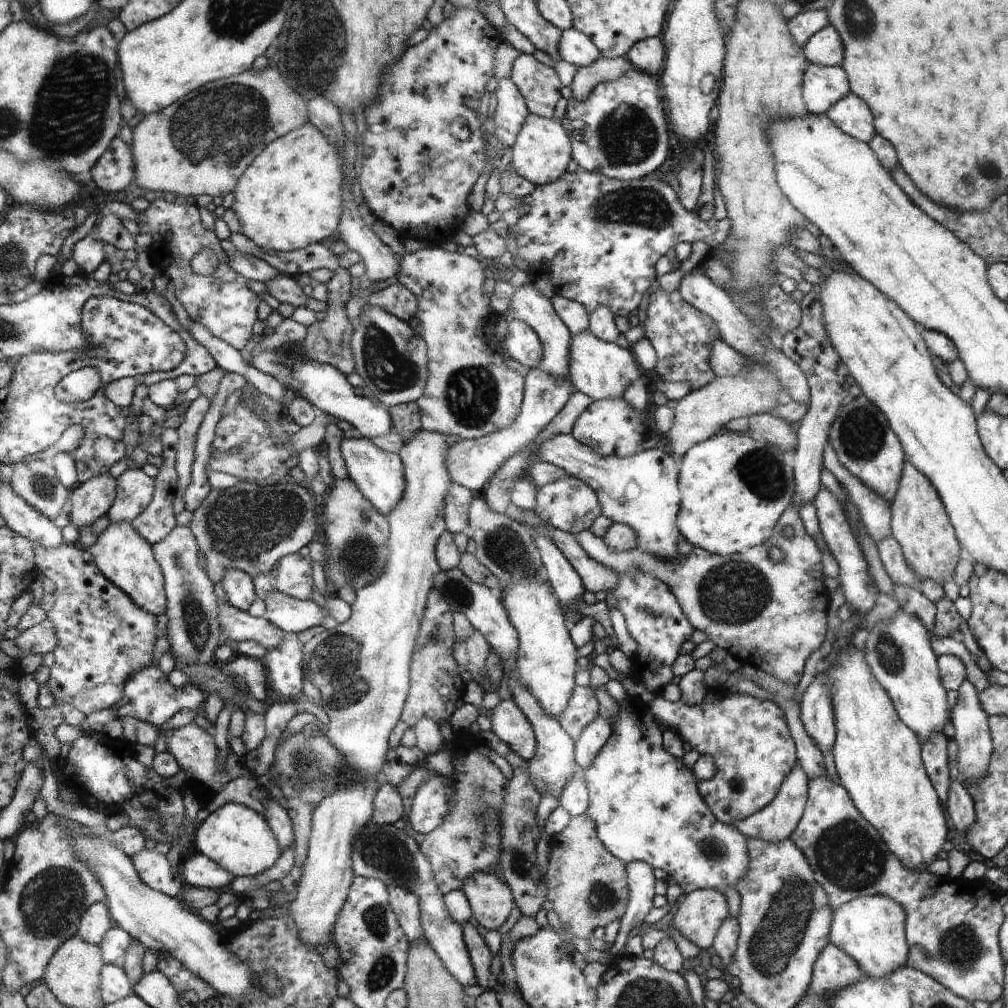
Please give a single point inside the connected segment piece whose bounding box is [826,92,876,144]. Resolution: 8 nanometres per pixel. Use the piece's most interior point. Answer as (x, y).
(852, 115)

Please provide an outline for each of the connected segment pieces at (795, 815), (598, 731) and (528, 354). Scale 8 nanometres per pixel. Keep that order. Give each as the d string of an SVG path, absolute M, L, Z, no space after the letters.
M799 761L792 768L792 771L784 778L776 797L765 809L761 809L751 817L736 824L736 828L742 835L761 839L765 843L782 843L788 840L796 832L797 826L804 817L808 805L809 776Z
M601 714L590 722L590 725L582 730L580 737L575 741L575 762L581 770L585 770L593 762L597 753L611 736L612 724L606 721Z
M510 321L505 337L506 353L526 368L539 368L544 357L544 344L532 327L521 321Z

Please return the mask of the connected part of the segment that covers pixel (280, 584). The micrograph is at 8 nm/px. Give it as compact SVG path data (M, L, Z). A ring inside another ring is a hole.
M287 555L278 562L278 574L273 579L275 590L300 601L313 600L315 586L310 558Z

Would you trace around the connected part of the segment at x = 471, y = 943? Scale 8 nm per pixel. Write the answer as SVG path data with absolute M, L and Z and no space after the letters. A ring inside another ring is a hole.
M465 923L464 938L468 948L469 958L472 960L477 985L490 990L492 986L497 986L499 980L490 974L490 960L492 954L486 946L486 942L482 940L482 936L478 934L478 930L474 928L474 924Z

